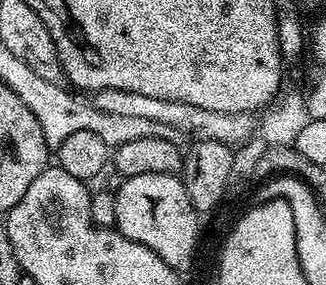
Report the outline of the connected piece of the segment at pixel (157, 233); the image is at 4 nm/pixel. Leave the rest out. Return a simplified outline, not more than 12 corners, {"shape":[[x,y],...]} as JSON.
{"shape":[[176,175],[115,188],[115,230],[188,269],[202,225]]}

